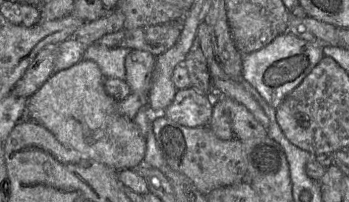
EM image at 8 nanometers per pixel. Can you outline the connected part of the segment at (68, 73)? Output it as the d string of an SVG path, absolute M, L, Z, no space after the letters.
M82 59L67 69L54 72L48 78L28 99L28 114L32 121L47 128L63 145L117 171L133 169L144 161L147 140L133 120L118 112L118 102L106 93L104 80L96 62Z

